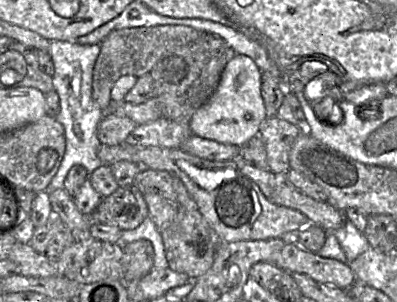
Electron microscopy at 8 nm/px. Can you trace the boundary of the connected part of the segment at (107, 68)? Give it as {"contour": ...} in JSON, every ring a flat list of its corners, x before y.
{"contour":[[159,25,149,27,124,28,111,31,100,43,100,53,96,59,92,74,92,98,105,112,109,112,111,102,111,89,115,82,122,76,132,75,140,77,149,73,156,63,173,52,176,48,197,41,203,34,212,34,199,31,184,25]]}

